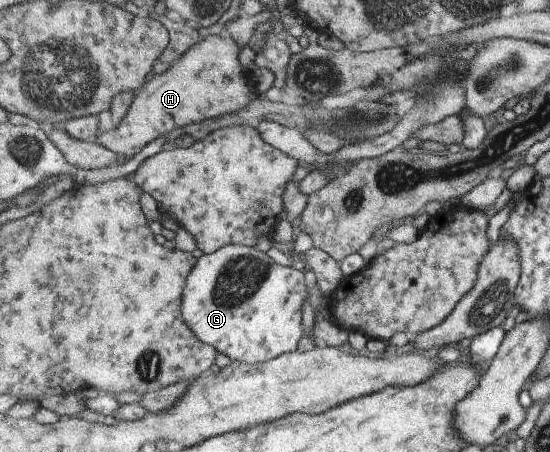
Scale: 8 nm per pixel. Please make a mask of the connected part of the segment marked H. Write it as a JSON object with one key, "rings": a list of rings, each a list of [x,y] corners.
{"rings":[[[227,33],[209,36],[195,44],[165,72],[155,75],[144,90],[138,91],[125,119],[116,128],[102,130],[95,142],[131,157],[153,139],[177,127],[241,111],[255,96],[251,93],[254,81],[241,69],[239,53],[241,48]]]}

